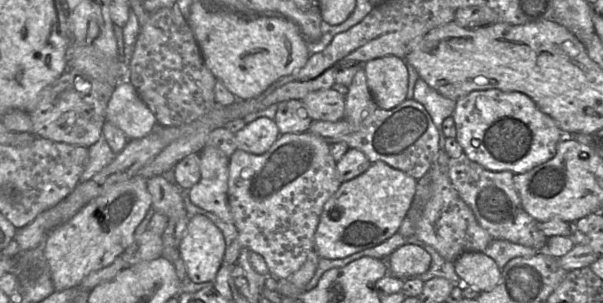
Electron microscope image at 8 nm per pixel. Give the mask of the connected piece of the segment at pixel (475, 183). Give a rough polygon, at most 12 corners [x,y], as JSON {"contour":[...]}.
{"contour":[[465,153],[449,176],[494,240],[542,251],[548,237],[509,171]]}

